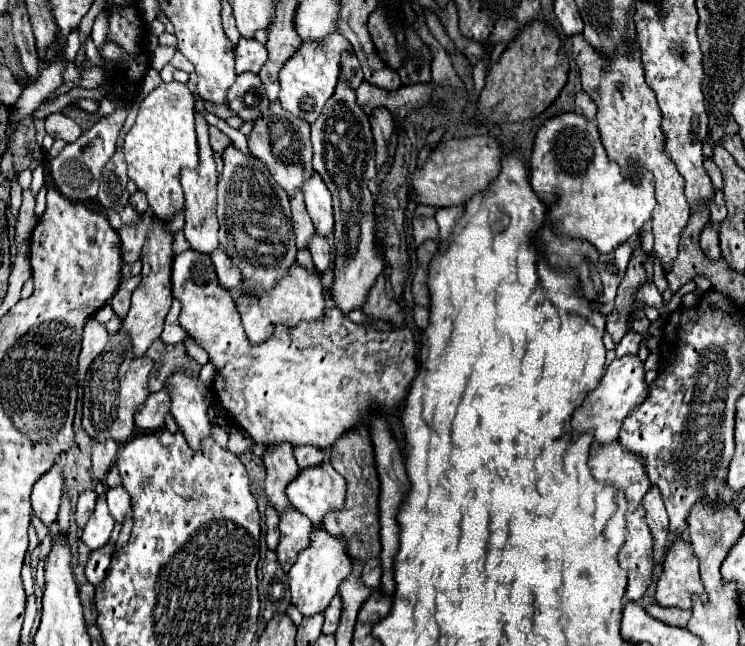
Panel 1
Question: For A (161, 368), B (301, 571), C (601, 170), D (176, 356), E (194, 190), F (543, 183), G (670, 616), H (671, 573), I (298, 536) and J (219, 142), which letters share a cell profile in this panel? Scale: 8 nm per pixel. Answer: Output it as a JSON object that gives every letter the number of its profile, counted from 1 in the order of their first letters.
{"A":1,"B":2,"C":3,"D":1,"E":4,"F":3,"G":5,"H":6,"I":7,"J":8}

